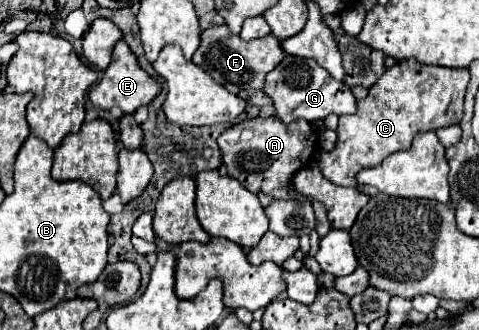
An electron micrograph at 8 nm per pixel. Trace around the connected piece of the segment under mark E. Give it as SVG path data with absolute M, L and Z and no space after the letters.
M120 39L120 41L114 45L110 65L104 69L102 79L90 89L88 99L92 101L92 105L96 105L96 107L100 107L100 109L118 107L122 113L130 115L130 113L134 113L140 105L148 105L150 99L154 99L158 93L160 93L160 83L158 83L156 79L152 79L152 77L138 65L134 53L132 53L132 51L128 49L128 45Z

